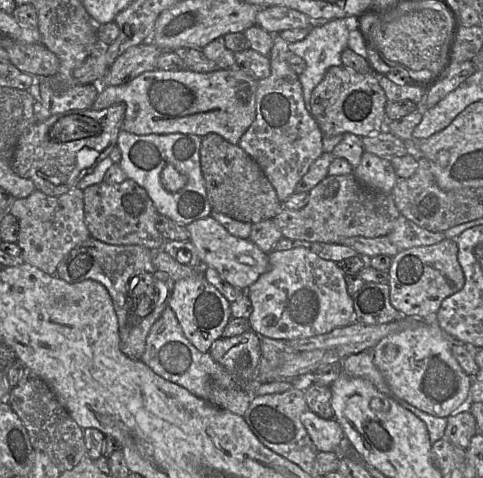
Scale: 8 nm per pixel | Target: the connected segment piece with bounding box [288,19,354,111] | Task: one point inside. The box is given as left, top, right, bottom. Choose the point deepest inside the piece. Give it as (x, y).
(321, 49)

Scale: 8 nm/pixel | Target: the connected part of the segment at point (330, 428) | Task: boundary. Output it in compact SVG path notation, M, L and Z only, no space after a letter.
M307 409L301 421L318 451L338 452L342 448L344 431L335 418L324 419Z

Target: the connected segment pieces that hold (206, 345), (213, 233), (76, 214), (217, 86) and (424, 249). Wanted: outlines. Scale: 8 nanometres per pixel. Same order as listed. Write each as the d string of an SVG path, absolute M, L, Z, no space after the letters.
M201 273L175 282L170 306L185 336L201 352L208 352L213 342L222 337L223 329L232 317L231 303Z
M212 216L199 219L186 226L189 240L197 249L203 267L214 268L231 285L244 291L268 269L268 254L250 239L231 235Z
M75 188L60 196L48 196L35 190L26 198L16 199L9 212L19 222L18 246L23 262L55 275L62 259L77 245L91 237L85 224L84 193Z
M237 68L206 73L155 69L123 85L100 87L91 109L125 104L122 130L136 135L183 133L203 137L216 133L231 144L238 144L255 119L256 91L257 81Z
M444 238L433 245L417 246L399 251L392 257L388 270L391 305L404 317L434 318L442 301L460 291L465 284L465 275L457 255L457 238Z

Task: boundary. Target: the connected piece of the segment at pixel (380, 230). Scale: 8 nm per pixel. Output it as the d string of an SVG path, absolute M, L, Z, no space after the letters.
M350 173L326 176L309 191L309 201L303 208L291 210L282 207L272 220L284 238L342 244L344 239L354 236L386 236L395 227L399 216L391 193L369 190Z

